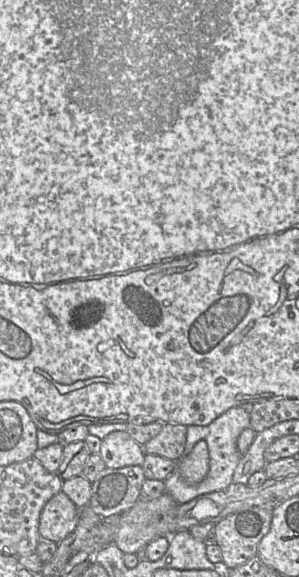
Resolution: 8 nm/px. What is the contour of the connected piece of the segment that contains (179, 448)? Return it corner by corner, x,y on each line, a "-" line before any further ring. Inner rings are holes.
164,424
158,435
144,446
146,454
159,455
174,462
182,458
186,445
187,426

